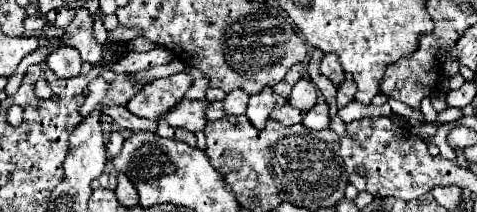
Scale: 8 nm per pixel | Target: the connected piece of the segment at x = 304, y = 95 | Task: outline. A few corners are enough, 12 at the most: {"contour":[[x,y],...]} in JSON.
{"contour":[[300,79],[288,99],[298,109],[312,109],[318,89]]}

